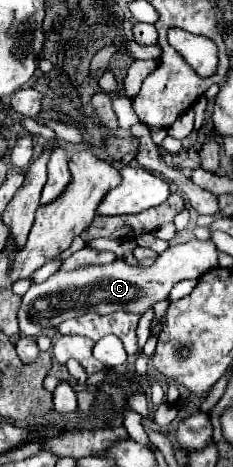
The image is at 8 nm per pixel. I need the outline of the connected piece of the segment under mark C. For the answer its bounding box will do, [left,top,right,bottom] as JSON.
[19,240,217,338]

